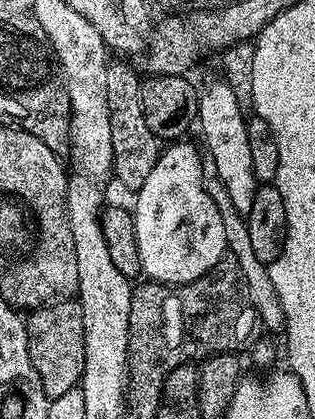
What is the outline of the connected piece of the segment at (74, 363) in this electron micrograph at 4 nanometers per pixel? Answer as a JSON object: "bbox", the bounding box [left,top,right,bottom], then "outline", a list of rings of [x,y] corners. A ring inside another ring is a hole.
{"bbox":[24,297,86,400],"outline":[[[61,297],[41,307],[31,308],[27,312],[24,328],[30,361],[34,361],[38,381],[42,381],[42,389],[48,400],[57,399],[76,387],[84,375],[86,361],[86,329],[79,302],[72,297]]]}

